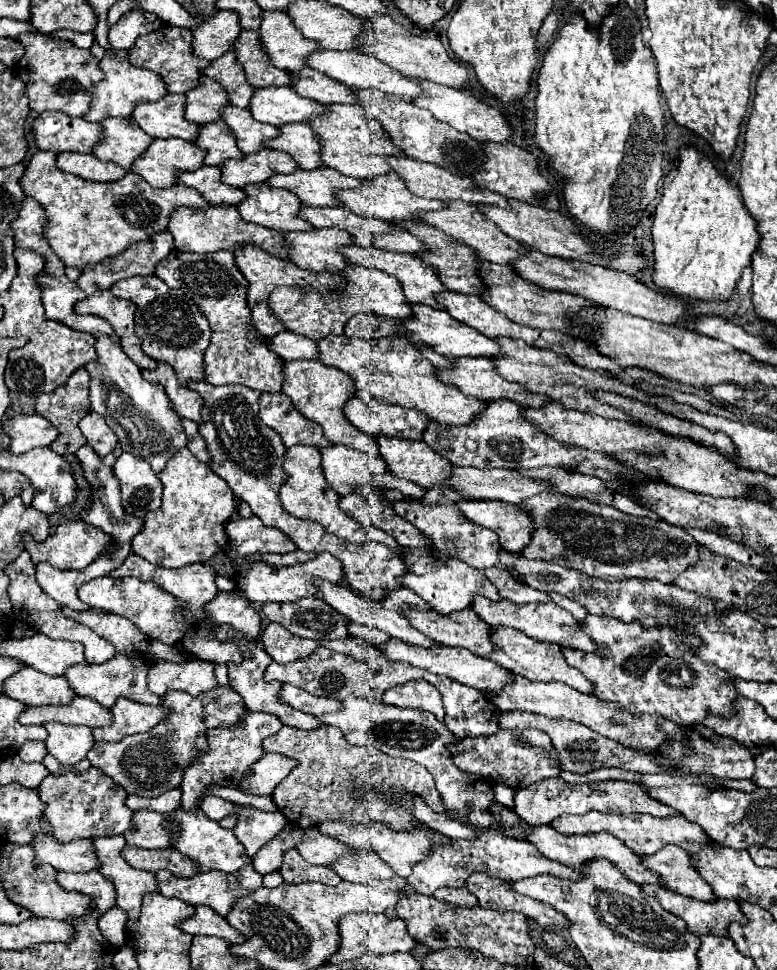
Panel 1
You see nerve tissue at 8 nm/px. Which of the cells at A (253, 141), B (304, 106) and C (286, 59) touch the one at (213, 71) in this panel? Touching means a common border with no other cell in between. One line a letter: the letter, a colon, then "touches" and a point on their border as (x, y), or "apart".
A: touches (237, 106)
B: touches (251, 98)
C: apart

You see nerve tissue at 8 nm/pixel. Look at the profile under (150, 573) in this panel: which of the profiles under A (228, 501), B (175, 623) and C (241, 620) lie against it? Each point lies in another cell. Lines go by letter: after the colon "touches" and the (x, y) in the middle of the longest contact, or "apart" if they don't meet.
A: touches (164, 567)
B: touches (155, 585)
C: touches (208, 603)

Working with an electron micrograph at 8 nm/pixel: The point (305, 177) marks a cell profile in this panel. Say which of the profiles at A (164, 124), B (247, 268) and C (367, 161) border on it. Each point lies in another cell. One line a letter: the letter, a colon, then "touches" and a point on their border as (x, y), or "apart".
A: apart
B: apart
C: touches (343, 173)

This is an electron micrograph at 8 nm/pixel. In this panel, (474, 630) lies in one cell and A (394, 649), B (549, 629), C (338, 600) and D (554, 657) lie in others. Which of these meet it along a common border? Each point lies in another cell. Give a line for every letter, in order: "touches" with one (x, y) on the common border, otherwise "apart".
A: touches (464, 648)
B: touches (481, 618)
C: touches (417, 629)
D: touches (491, 641)

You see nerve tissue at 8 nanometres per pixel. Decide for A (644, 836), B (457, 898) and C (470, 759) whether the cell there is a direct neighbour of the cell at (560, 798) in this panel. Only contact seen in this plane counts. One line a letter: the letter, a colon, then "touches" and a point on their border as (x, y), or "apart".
A: touches (615, 813)
B: apart
C: touches (535, 782)

